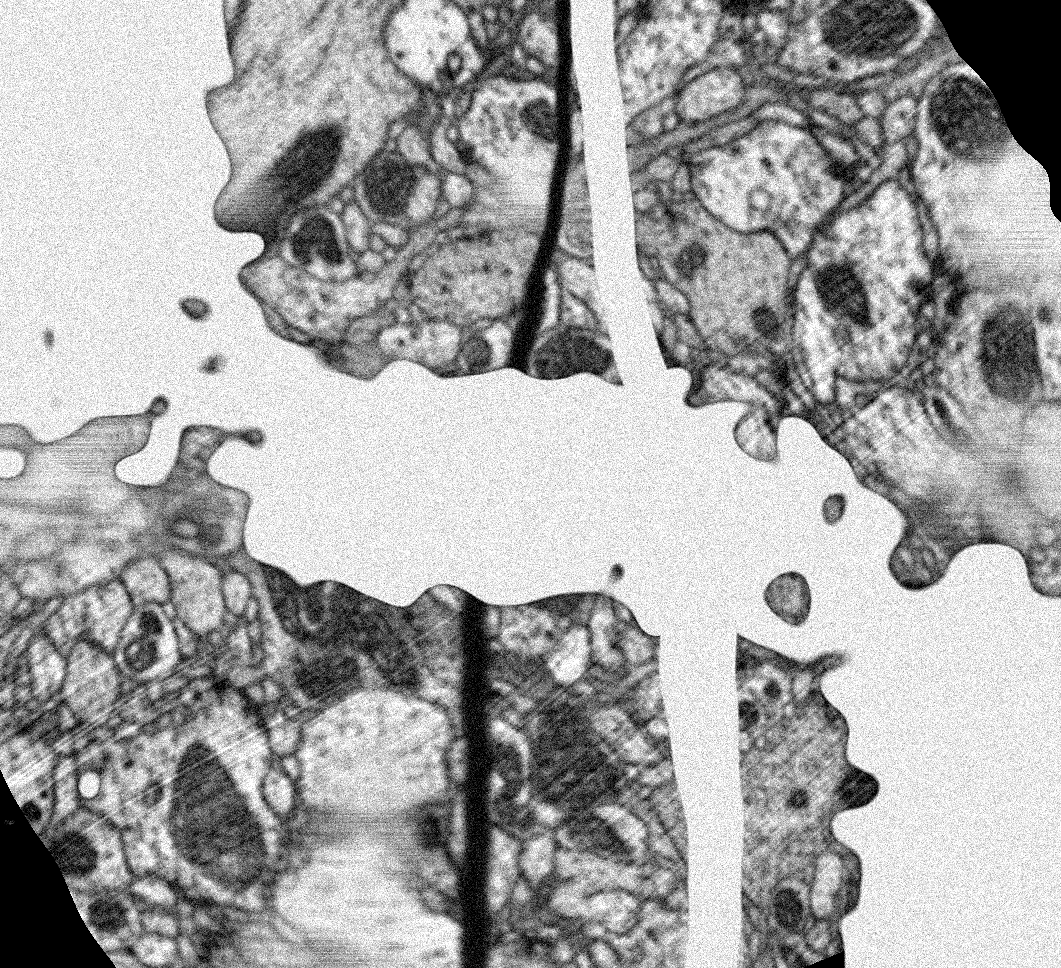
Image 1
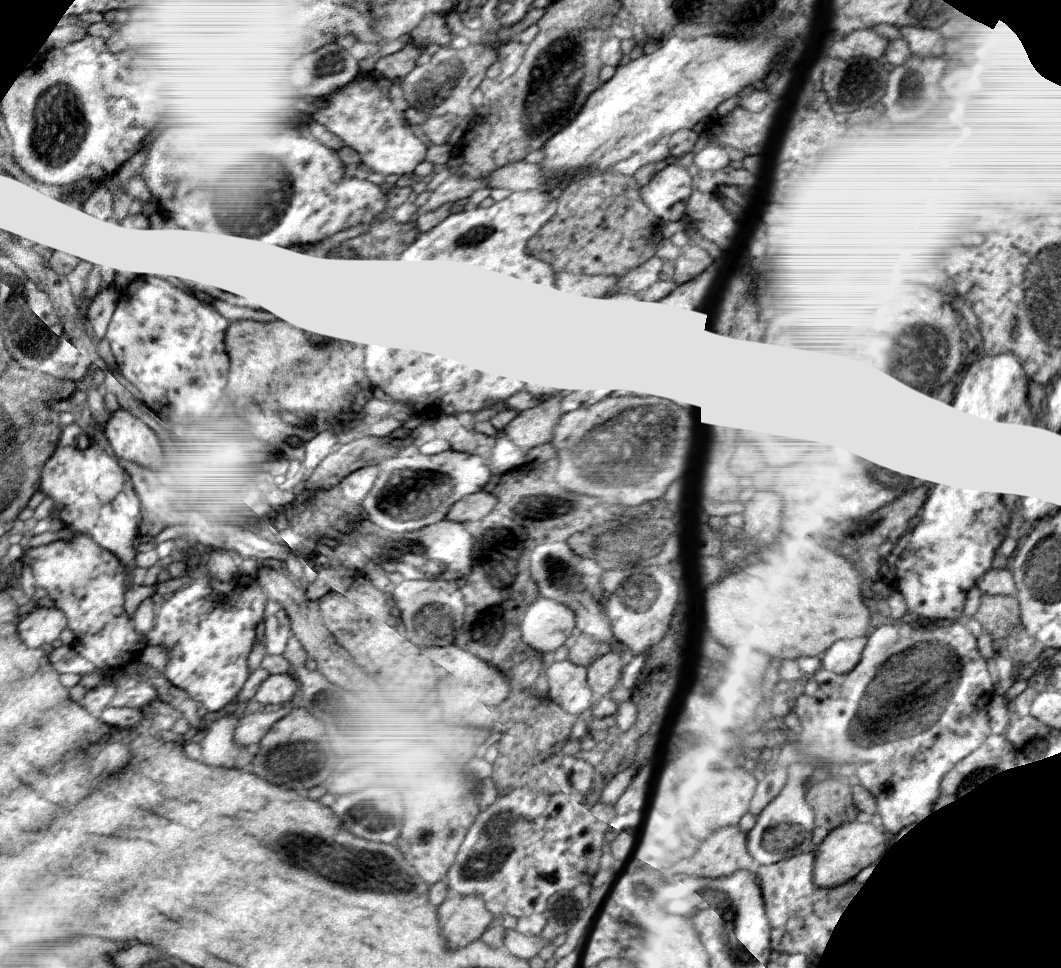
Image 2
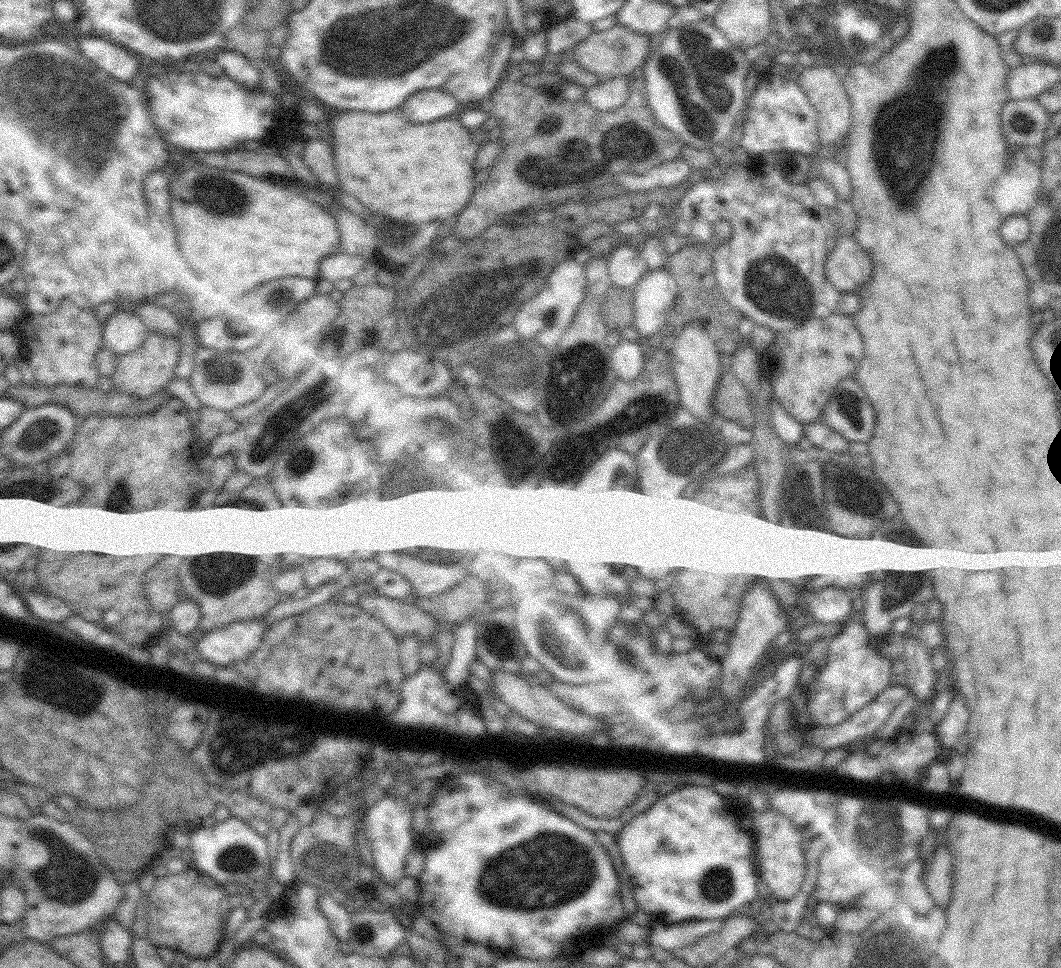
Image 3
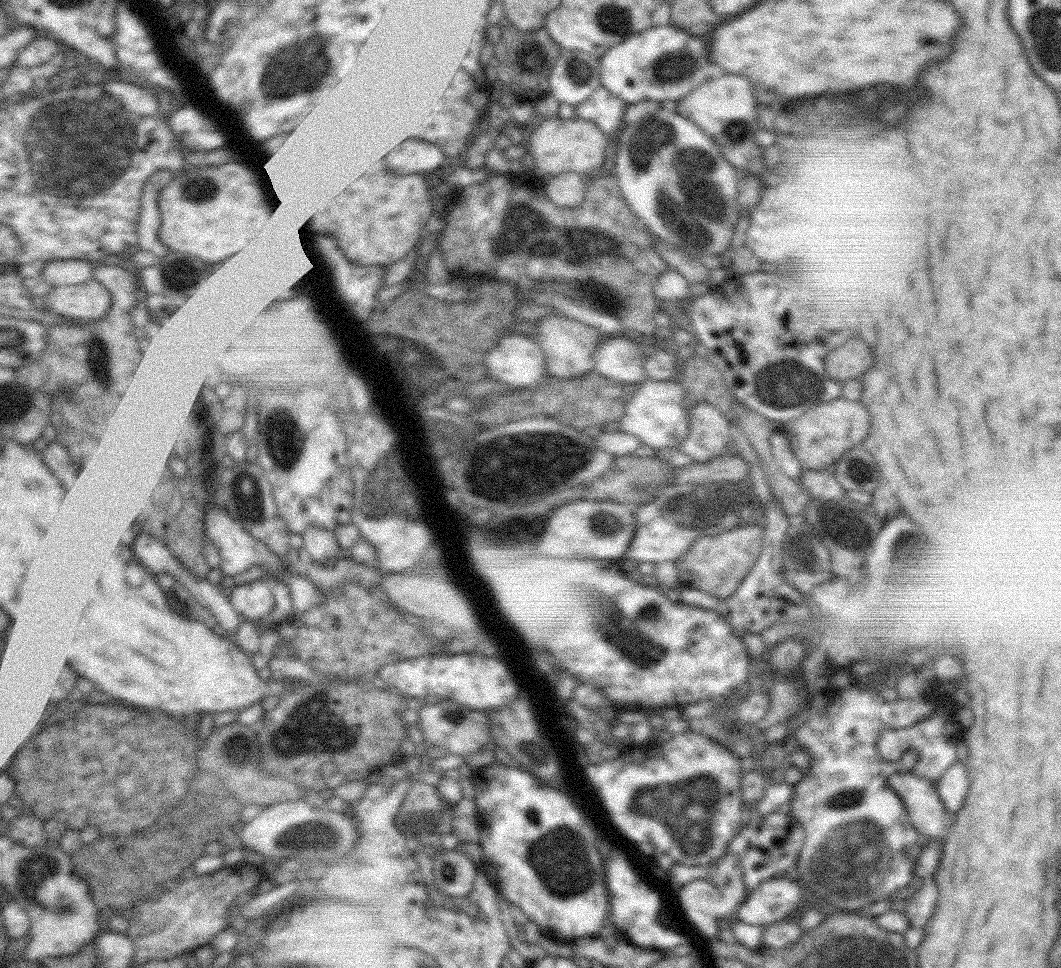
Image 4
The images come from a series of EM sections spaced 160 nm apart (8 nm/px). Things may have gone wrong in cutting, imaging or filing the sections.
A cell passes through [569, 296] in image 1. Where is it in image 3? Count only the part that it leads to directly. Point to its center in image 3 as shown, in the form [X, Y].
[595, 700]

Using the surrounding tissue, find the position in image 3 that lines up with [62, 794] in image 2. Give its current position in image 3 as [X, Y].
[1040, 648]

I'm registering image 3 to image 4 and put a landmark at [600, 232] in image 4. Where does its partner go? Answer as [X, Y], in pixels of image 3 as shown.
[626, 129]

